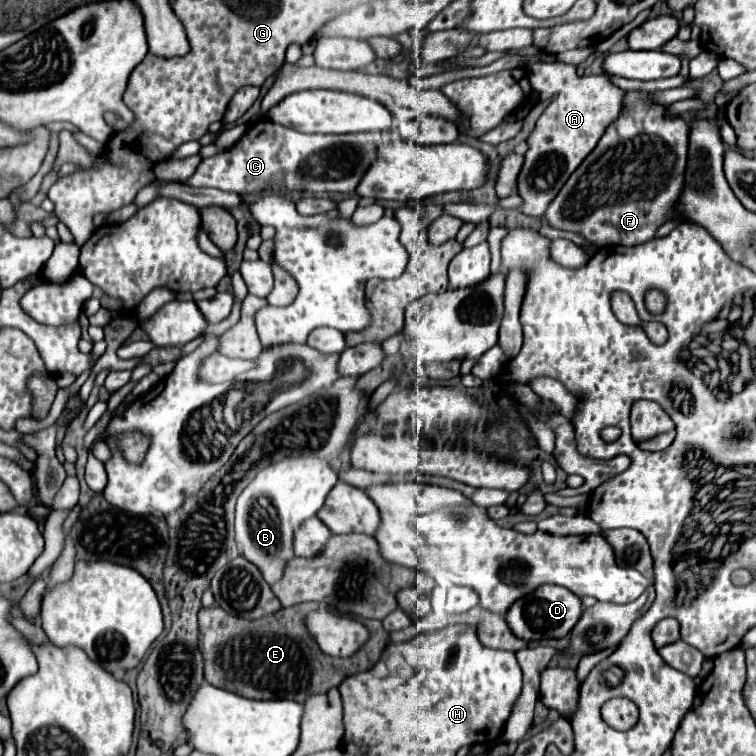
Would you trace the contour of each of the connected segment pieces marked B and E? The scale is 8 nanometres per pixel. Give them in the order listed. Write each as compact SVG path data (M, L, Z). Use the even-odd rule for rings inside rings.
M287 458L263 468L237 500L235 540L241 554L253 562L267 584L281 580L285 566L293 560L295 530L313 518L327 494L337 484L337 474L321 458Z
M299 604L281 608L277 614L263 620L243 620L227 614L223 608L203 608L199 612L199 648L205 656L205 680L229 692L243 694L255 700L295 700L305 702L309 696L327 692L339 686L351 674L367 670L389 644L389 632L377 620L365 620L369 630L367 644L349 658L333 658L321 652L315 638L305 626L305 616L315 610L315 604ZM371 656L371 664L369 664Z

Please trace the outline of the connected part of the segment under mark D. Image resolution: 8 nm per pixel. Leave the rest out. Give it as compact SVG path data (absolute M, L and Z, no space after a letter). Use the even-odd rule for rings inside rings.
M547 584L539 588L539 592L533 592L525 596L523 600L517 600L515 606L511 606L511 612L507 612L507 624L515 632L515 636L531 642L531 640L547 640L547 638L565 638L571 628L579 622L583 612L581 598L577 598L573 592L569 592L563 586Z

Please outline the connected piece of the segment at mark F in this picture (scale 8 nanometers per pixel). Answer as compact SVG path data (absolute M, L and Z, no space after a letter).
M631 92L631 100L625 104L625 116L615 120L611 128L603 134L597 148L587 156L579 168L569 176L565 186L553 198L545 210L545 222L551 228L567 230L583 236L595 246L635 246L647 242L655 236L657 228L671 218L675 206L681 200L685 186L685 168L687 168L687 126L681 118L665 116L665 108L657 104L639 106L639 92Z

